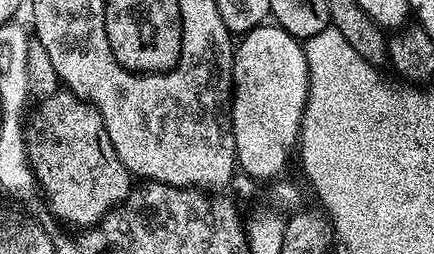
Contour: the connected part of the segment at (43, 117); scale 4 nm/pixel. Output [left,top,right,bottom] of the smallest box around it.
[24,90,131,228]

